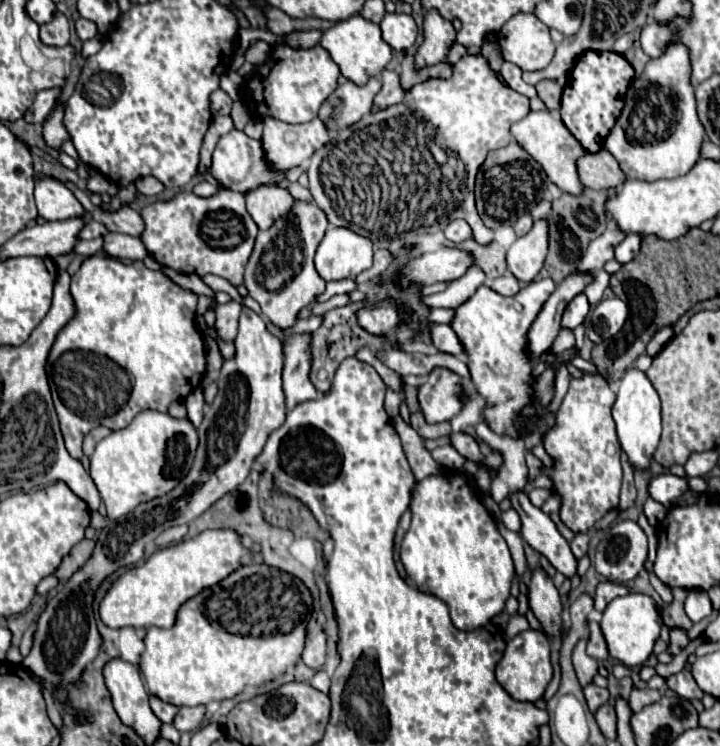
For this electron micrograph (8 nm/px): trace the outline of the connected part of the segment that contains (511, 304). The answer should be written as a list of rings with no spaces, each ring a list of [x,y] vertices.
[[[548,277],[524,285],[520,293],[512,297],[504,297],[488,285],[482,285],[466,303],[454,309],[454,319],[450,325],[464,347],[470,383],[474,391],[484,399],[482,419],[496,435],[526,439],[528,431],[538,429],[534,415],[522,415],[524,407],[538,403],[534,395],[538,377],[534,375],[534,363],[526,351],[528,329],[554,289],[556,283]]]

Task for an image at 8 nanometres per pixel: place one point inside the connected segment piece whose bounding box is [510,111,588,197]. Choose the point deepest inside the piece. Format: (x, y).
(544, 136)

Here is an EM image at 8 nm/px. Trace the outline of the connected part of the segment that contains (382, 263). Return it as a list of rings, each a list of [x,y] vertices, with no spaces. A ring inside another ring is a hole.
[[[388,249],[374,251],[374,265],[370,269],[366,269],[364,273],[360,273],[356,277],[356,283],[366,283],[366,281],[372,281],[372,279],[380,277],[392,263],[394,263],[394,255]]]

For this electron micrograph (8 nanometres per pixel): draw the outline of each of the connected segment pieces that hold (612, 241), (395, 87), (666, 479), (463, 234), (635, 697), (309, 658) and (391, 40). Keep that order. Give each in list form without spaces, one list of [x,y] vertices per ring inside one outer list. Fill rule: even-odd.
[[[610,225],[596,241],[592,241],[584,253],[584,257],[580,259],[578,271],[596,271],[602,269],[606,261],[610,261],[614,257],[614,249],[620,241],[624,241],[626,233],[620,233],[620,229],[616,229],[616,225]]]
[[[384,69],[382,71],[382,91],[376,95],[376,101],[374,101],[374,111],[378,109],[384,109],[388,105],[394,105],[394,103],[400,103],[402,97],[404,97],[404,89],[400,85],[400,75],[396,71],[390,71],[390,69]]]
[[[660,473],[650,479],[648,483],[648,493],[654,501],[662,503],[664,507],[674,507],[680,495],[688,491],[688,483],[684,477],[676,477],[672,473]]]
[[[456,219],[444,229],[444,235],[452,243],[462,243],[462,241],[472,237],[472,229],[470,229],[470,225],[464,219]]]
[[[646,687],[646,689],[632,689],[628,703],[630,703],[632,711],[636,713],[636,711],[640,711],[642,707],[652,705],[652,703],[656,703],[656,701],[660,701],[660,699],[662,699],[662,693],[660,693],[660,691],[654,691],[654,689],[648,689],[648,687]]]
[[[320,631],[306,643],[302,661],[312,669],[320,669],[326,661],[326,651],[328,651],[328,635],[324,631]]]
[[[386,13],[380,23],[380,29],[384,41],[398,51],[410,49],[418,37],[418,27],[414,17],[406,13]]]

